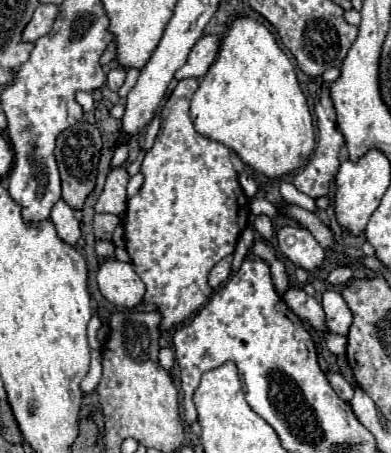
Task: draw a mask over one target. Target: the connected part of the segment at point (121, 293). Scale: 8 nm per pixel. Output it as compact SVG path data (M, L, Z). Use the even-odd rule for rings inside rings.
M109 258L99 266L97 284L101 294L115 306L133 308L143 300L145 294L145 284L135 274L133 266L115 258Z

